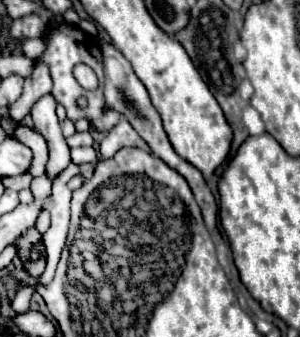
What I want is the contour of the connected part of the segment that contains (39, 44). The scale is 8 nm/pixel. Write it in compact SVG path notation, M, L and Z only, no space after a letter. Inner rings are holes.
M38 37L38 39L28 39L22 49L24 49L24 55L28 55L30 59L38 59L46 49L46 45L44 45L44 39Z

